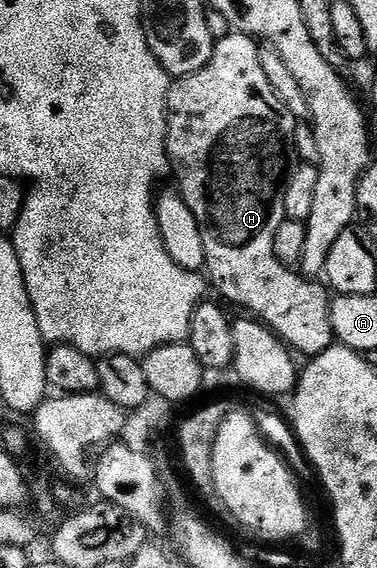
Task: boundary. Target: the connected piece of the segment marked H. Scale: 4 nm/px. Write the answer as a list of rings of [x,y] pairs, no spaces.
[[[230,33],[227,37],[214,42],[211,61],[207,61],[207,65],[203,65],[203,69],[199,69],[190,75],[174,78],[170,82],[167,101],[165,102],[165,154],[169,157],[171,175],[177,178],[176,190],[191,209],[191,213],[199,225],[199,237],[203,237],[203,253],[205,254],[204,270],[209,271],[209,275],[207,274],[208,282],[212,286],[213,283],[217,286],[217,291],[222,295],[222,297],[220,296],[222,300],[230,299],[235,306],[242,307],[245,310],[242,312],[248,313],[254,320],[264,323],[286,347],[294,352],[302,351],[305,357],[312,357],[322,355],[327,348],[334,346],[335,343],[331,321],[329,320],[331,295],[324,286],[321,286],[322,288],[316,287],[313,284],[316,282],[310,281],[296,270],[285,267],[275,257],[275,229],[279,229],[281,222],[286,219],[285,210],[283,209],[283,193],[285,192],[285,180],[291,170],[289,150],[291,152],[294,150],[294,134],[299,123],[275,93],[271,81],[267,81],[267,73],[263,73],[263,65],[261,64],[261,53],[262,48],[259,46],[258,40],[253,39],[250,35]]]

